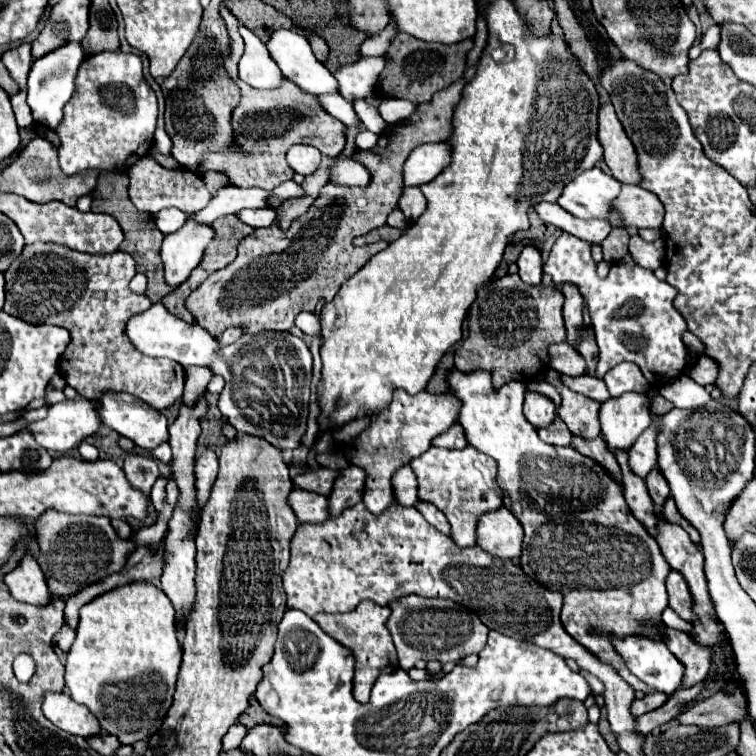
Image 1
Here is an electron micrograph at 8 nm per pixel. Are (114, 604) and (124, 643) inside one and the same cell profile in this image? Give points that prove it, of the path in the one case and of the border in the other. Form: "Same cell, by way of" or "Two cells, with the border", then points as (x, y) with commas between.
Same cell, by way of (121, 623)

